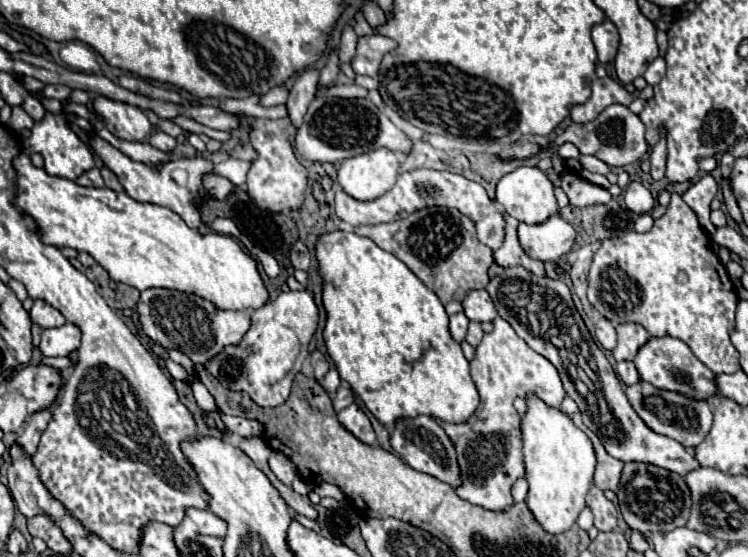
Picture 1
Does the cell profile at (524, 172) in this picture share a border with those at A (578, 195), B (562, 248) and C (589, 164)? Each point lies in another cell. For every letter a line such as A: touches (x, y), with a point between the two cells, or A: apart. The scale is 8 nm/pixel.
A: touches (549, 178)
B: touches (538, 223)
C: apart

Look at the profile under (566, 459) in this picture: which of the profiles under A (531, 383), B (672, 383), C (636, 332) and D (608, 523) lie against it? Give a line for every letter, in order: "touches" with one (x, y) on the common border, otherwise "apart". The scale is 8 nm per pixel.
A: touches (522, 446)
B: apart
C: apart
D: touches (585, 495)

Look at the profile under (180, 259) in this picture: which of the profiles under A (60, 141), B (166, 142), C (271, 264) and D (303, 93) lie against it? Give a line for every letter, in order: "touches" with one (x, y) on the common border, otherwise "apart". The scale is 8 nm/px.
A: touches (58, 176)
B: apart
C: touches (254, 256)
D: apart

